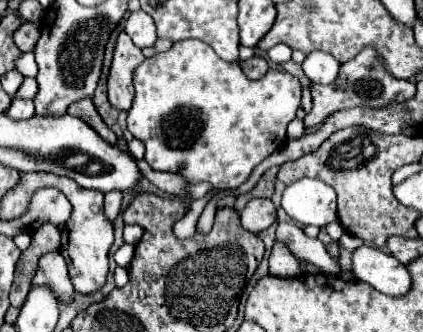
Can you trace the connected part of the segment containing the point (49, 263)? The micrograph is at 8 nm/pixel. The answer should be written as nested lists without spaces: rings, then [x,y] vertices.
[[[47,252],[39,258],[39,268],[33,278],[33,286],[37,284],[49,284],[57,296],[61,296],[63,304],[69,304],[73,300],[73,284],[67,274],[67,264],[59,252]]]

